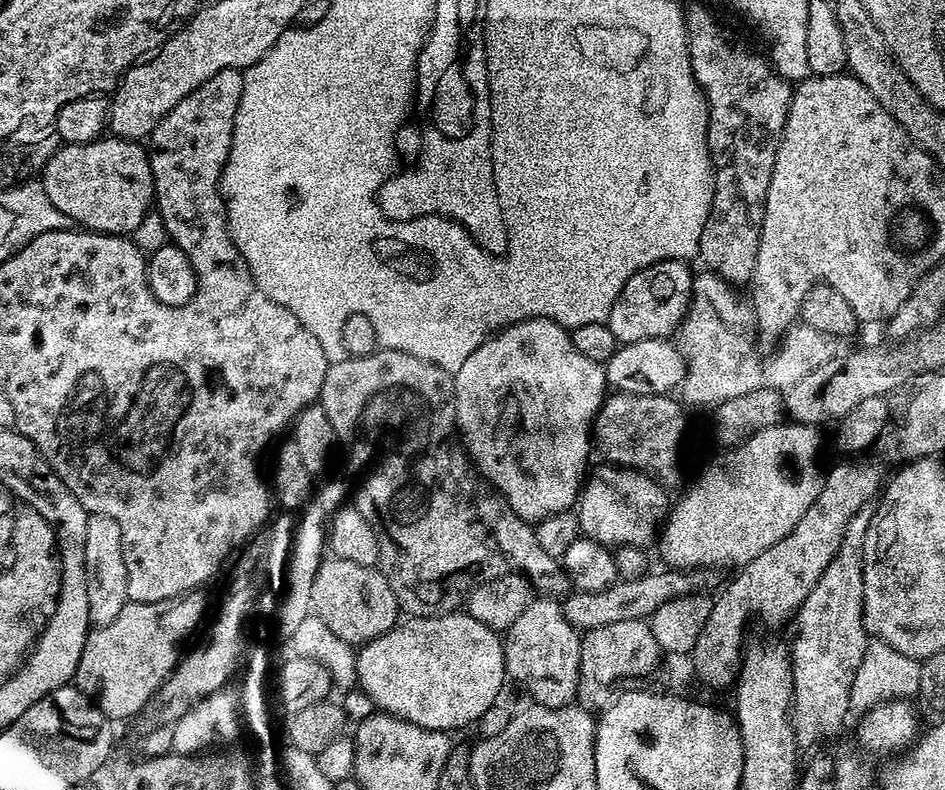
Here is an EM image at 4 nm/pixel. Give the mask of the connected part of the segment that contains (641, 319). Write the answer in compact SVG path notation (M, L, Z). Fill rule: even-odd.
M667 260L638 270L622 286L606 321L617 345L642 342L648 338L663 340L673 335L692 295L693 269L683 260Z

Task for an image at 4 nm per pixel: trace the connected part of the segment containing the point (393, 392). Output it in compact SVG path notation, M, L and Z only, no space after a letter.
M389 348L371 352L368 356L357 356L346 358L337 364L329 364L326 370L326 382L322 382L322 390L318 404L324 408L330 424L333 426L333 434L337 441L344 443L344 464L348 467L348 472L352 475L352 480L356 483L356 500L354 506L366 522L370 522L370 530L374 530L376 539L378 561L378 571L384 578L390 590L395 594L397 601L404 604L428 604L431 600L436 600L440 596L440 583L447 576L456 576L459 572L468 572L471 568L480 568L483 564L505 564L508 568L517 568L520 572L528 575L528 580L537 588L537 593L548 598L560 598L573 591L570 578L564 572L563 563L557 557L546 554L542 546L538 546L535 527L529 521L520 517L513 510L508 501L476 471L471 460L459 447L452 448L448 439L456 428L456 405L452 399L453 377L446 370L442 370L437 364L426 362L422 358L414 358L410 354L395 352Z

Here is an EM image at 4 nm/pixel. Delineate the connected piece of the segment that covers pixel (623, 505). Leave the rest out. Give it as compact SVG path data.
M603 466L596 477L589 479L580 489L578 515L580 530L591 540L605 546L633 544L638 548L648 546L657 539L658 533L670 508L670 499L665 485L656 483L644 472L633 472L630 468Z

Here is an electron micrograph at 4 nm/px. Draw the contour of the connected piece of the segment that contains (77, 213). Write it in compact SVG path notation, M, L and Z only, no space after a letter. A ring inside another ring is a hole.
M106 136L90 144L63 145L43 168L40 174L40 185L46 190L47 197L54 206L66 217L70 217L75 225L87 231L99 232L101 234L116 236L116 234L134 234L145 218L151 213L155 203L155 192L153 182L153 170L149 164L148 154L145 147L137 141L124 140L120 137Z

